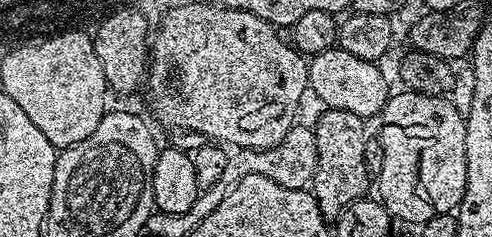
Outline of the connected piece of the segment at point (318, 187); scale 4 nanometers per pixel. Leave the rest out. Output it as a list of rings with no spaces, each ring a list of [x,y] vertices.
[[[325,109],[323,113],[324,115],[314,122],[318,164],[310,189],[315,194],[325,219],[332,220],[340,215],[351,202],[357,202],[359,198],[369,193],[370,175],[366,172],[366,164],[362,160],[366,122],[353,112]]]

